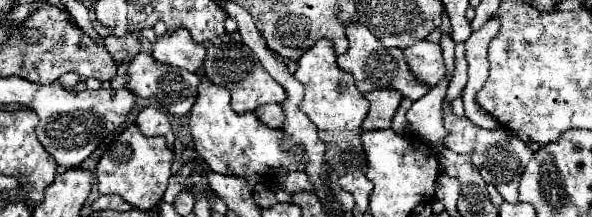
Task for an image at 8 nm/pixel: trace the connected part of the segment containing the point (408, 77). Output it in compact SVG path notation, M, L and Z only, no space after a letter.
M363 24L347 26L345 34L347 34L347 40L349 40L349 50L343 56L337 58L337 64L339 64L341 70L349 72L355 78L355 86L359 88L361 94L367 94L371 90L391 88L391 90L401 92L403 98L409 98L413 102L427 94L429 86L423 86L421 82L415 80L415 76L409 72L407 62L405 62L399 48L383 48L383 44Z

